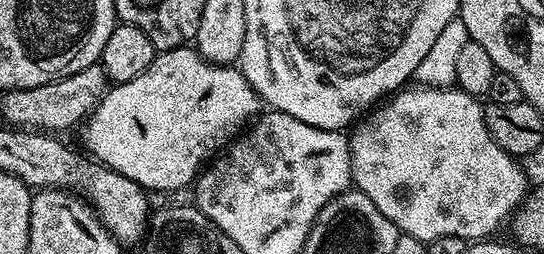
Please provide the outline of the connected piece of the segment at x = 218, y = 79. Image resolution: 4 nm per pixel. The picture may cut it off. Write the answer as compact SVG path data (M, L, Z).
M187 45L171 51L157 52L152 65L148 65L148 69L140 73L140 77L113 84L85 120L86 132L82 139L86 142L85 150L97 162L136 181L147 192L178 191L181 187L189 188L203 168L259 111L258 94L252 89L252 85L248 85L237 66L210 63L193 46Z

